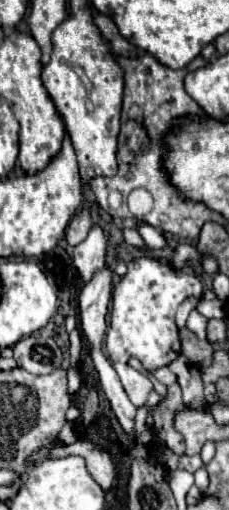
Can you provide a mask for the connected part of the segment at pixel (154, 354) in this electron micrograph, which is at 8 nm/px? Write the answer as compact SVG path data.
M139 256L127 262L127 274L113 286L111 322L105 338L105 348L113 362L127 362L129 358L141 360L141 364L153 372L155 368L171 364L181 352L179 330L175 324L175 312L187 298L203 296L203 284L195 274L185 274L169 264L151 256Z

